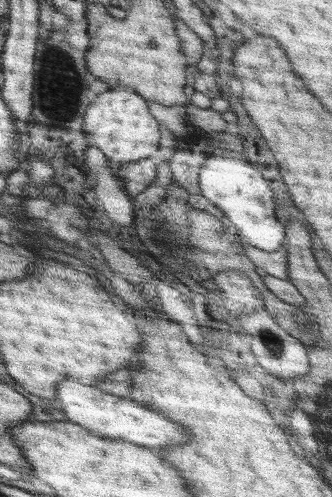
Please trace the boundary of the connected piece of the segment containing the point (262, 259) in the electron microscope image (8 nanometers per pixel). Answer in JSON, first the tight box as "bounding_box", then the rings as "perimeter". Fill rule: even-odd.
{"bounding_box":[243,244,288,281],"perimeter":[[[243,244],[245,255],[258,268],[261,273],[275,276],[276,278],[288,281],[287,247],[268,252],[255,246]]]}

